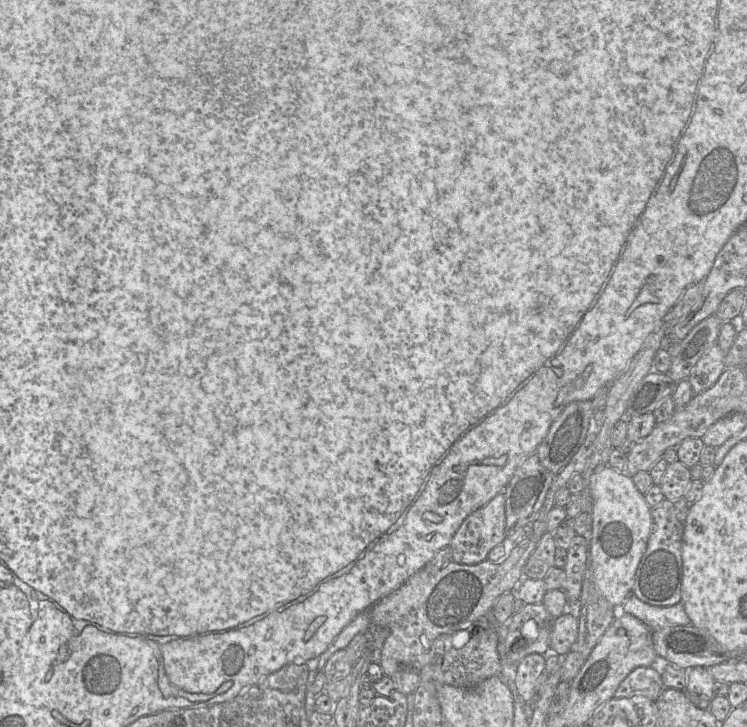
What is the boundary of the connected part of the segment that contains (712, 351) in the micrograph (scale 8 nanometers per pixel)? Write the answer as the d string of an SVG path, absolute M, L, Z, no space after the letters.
M715 344L699 359L687 378L694 395L702 393L717 382L726 368L725 356L726 353Z

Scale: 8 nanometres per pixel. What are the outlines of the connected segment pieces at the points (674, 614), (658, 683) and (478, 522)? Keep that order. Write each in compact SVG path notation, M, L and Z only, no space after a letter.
M631 594L622 605L622 612L635 616L650 629L691 624L681 602L672 606L654 606Z
M640 666L620 683L614 697L627 698L641 694L656 701L664 688L661 674L652 666Z
M500 492L486 505L469 514L457 529L449 545L453 561L472 565L488 559L491 549L505 539L505 518L505 494Z

